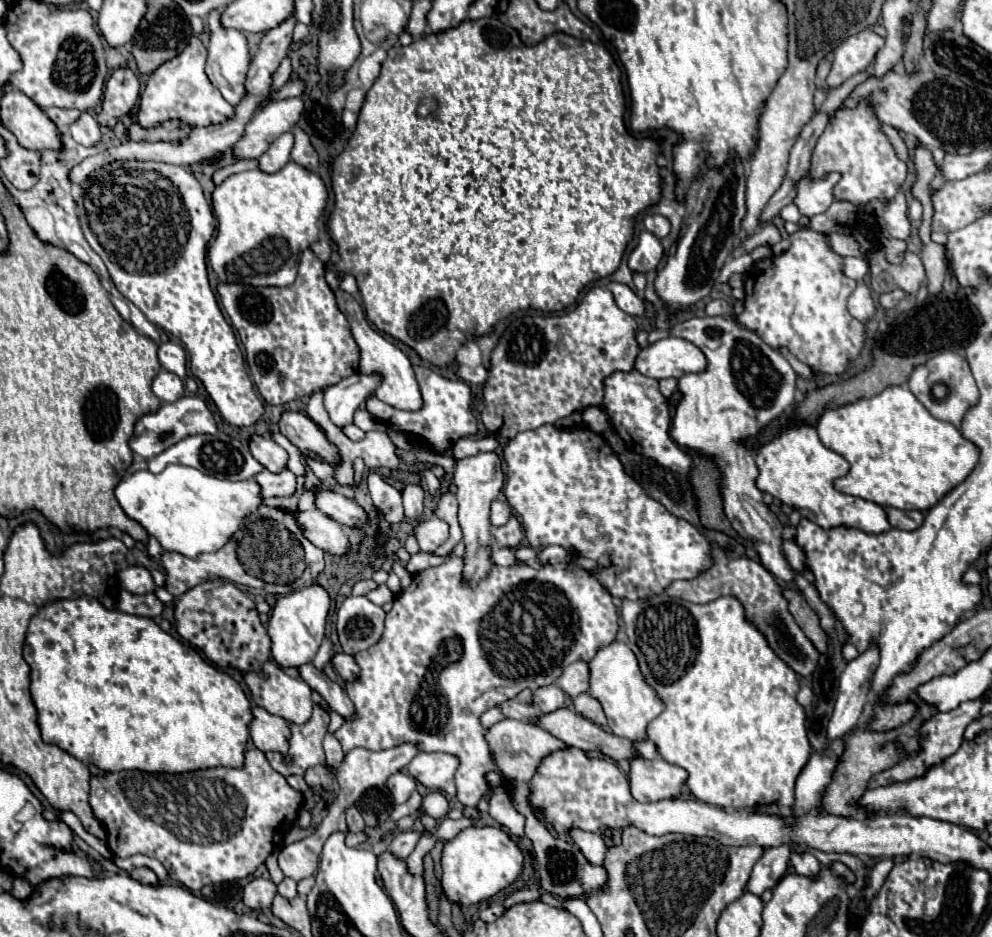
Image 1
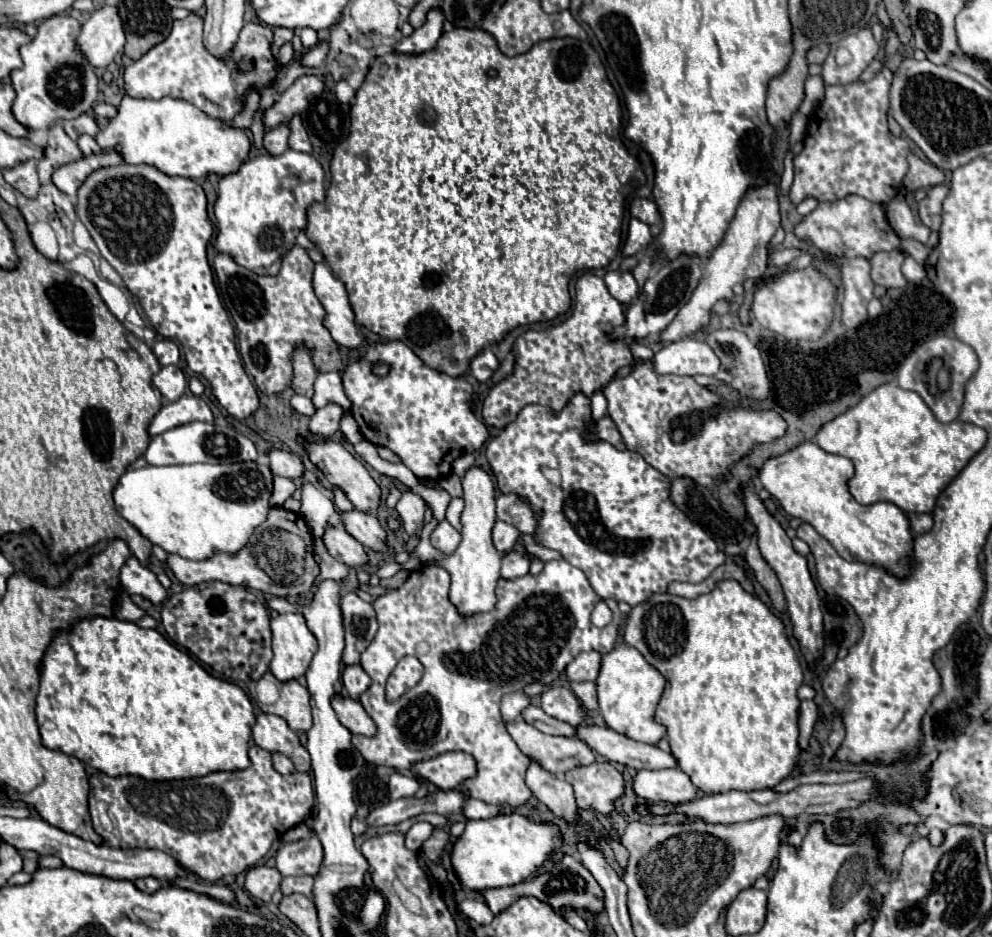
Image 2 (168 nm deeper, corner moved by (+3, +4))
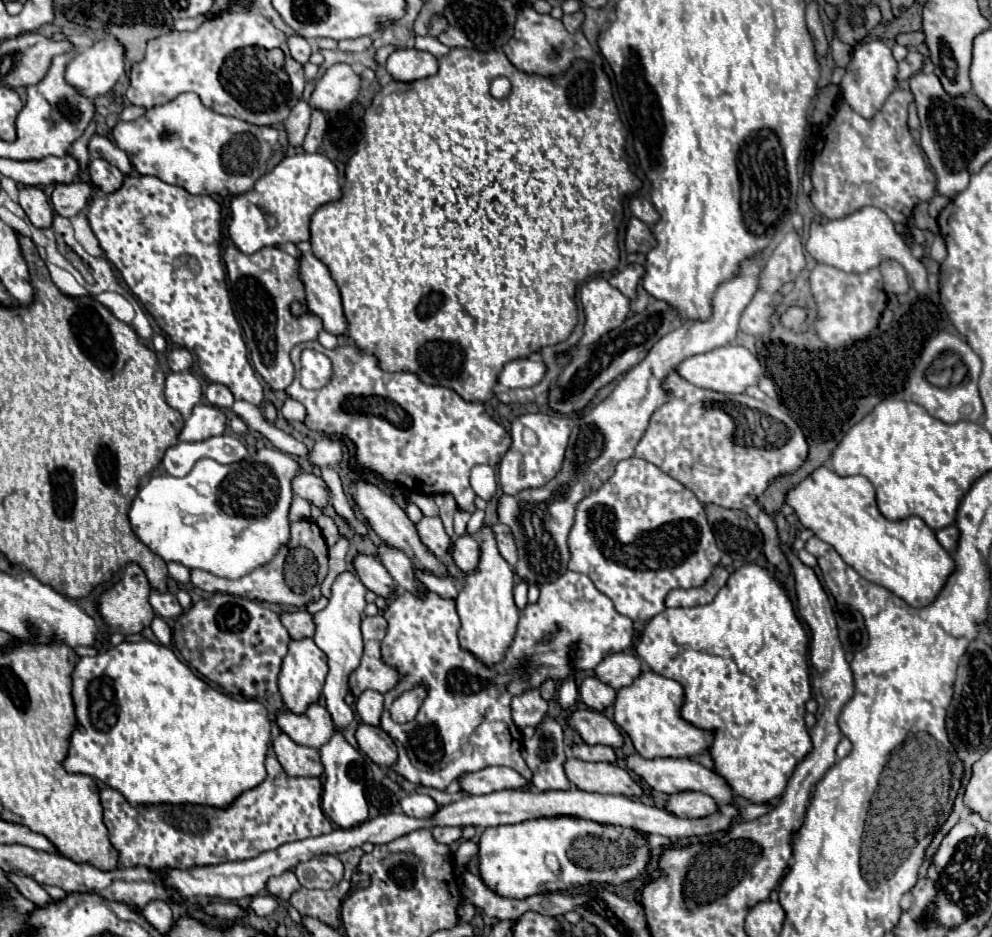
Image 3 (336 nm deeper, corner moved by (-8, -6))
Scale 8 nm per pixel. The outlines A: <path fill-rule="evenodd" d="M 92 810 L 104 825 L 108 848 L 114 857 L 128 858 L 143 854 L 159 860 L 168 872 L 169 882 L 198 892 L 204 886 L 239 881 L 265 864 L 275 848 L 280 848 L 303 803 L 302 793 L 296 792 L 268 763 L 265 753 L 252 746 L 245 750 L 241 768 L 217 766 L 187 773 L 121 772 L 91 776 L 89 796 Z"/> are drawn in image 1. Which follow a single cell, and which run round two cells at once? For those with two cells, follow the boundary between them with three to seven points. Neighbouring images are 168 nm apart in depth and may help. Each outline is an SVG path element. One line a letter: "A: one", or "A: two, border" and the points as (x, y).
A: one

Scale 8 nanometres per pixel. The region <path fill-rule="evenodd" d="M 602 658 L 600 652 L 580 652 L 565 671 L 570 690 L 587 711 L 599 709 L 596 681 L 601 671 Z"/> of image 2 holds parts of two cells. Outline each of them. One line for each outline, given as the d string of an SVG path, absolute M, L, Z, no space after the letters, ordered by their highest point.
M580 652L566 669L567 682L597 681L603 655L600 652Z
M585 681L585 682L568 682L570 690L575 693L576 698L584 706L584 709L598 710L598 691L596 681Z

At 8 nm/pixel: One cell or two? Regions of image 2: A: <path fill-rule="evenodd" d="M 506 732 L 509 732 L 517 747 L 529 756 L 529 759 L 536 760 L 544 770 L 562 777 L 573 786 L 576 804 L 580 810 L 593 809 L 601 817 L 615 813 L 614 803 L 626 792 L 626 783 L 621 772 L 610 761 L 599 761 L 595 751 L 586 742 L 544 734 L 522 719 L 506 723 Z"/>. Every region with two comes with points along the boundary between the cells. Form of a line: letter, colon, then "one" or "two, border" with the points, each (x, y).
A: two, border (597, 760), (588, 765), (573, 767), (562, 777)

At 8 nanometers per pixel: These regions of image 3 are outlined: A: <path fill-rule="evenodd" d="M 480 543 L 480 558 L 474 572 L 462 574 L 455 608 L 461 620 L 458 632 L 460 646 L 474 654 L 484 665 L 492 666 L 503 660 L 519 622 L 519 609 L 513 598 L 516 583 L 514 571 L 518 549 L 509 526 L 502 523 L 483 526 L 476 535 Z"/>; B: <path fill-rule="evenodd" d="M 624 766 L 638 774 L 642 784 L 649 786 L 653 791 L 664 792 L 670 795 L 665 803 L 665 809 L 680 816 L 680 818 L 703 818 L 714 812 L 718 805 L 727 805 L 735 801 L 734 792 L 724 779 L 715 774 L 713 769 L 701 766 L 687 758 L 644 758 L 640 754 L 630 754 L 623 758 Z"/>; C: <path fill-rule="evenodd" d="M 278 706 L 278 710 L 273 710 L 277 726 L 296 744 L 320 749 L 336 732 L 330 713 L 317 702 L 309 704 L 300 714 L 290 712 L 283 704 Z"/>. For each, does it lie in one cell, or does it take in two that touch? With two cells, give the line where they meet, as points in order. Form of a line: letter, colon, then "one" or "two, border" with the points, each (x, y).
A: two, border (491, 526), (491, 530), (495, 534), (496, 548), (500, 556), (513, 568)
B: two, border (670, 795), (684, 789), (695, 790), (707, 793), (719, 804)
C: one

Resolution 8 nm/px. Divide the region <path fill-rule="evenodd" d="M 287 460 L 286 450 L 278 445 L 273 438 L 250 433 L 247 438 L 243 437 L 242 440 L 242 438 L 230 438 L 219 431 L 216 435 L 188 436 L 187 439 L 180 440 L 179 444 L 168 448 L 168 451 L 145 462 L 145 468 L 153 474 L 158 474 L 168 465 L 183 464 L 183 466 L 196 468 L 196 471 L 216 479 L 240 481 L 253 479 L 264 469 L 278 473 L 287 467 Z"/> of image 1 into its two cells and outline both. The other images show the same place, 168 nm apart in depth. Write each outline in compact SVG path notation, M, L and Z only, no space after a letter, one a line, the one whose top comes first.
M222 431L217 432L216 435L188 436L187 439L180 440L179 444L168 448L168 451L145 462L145 468L153 474L158 474L172 464L183 464L183 466L196 468L196 471L216 479L230 481L253 479L256 474L265 469L250 453L246 437L243 437L243 440L242 438L230 438L222 434Z
M250 433L247 444L252 456L270 472L278 473L287 467L288 454L273 438Z

